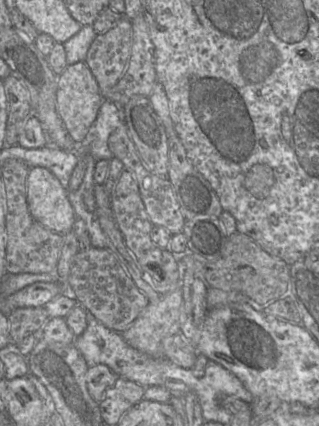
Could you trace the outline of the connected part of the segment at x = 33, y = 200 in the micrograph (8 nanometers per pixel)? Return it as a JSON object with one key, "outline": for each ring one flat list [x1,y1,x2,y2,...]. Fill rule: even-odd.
{"outline":[[32,167,26,181,27,202,33,218,51,231,65,235,71,231,75,213,68,201,66,190,58,178,44,167]]}

